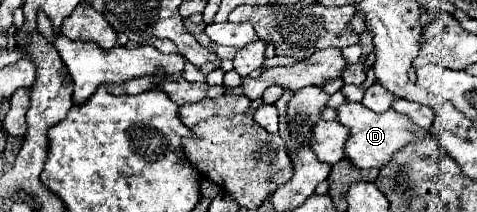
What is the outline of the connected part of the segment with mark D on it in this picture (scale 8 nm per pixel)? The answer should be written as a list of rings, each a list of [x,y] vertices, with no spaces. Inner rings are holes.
[[[359,102],[343,104],[337,110],[339,110],[337,120],[351,130],[351,138],[345,144],[345,154],[347,154],[349,160],[353,160],[353,164],[357,168],[383,168],[383,164],[391,162],[391,158],[393,158],[393,154],[397,150],[403,150],[407,144],[417,142],[417,140],[421,140],[421,138],[425,138],[429,134],[429,130],[407,122],[405,116],[399,116],[393,110],[375,114],[375,112],[367,110],[367,106],[363,106]]]

